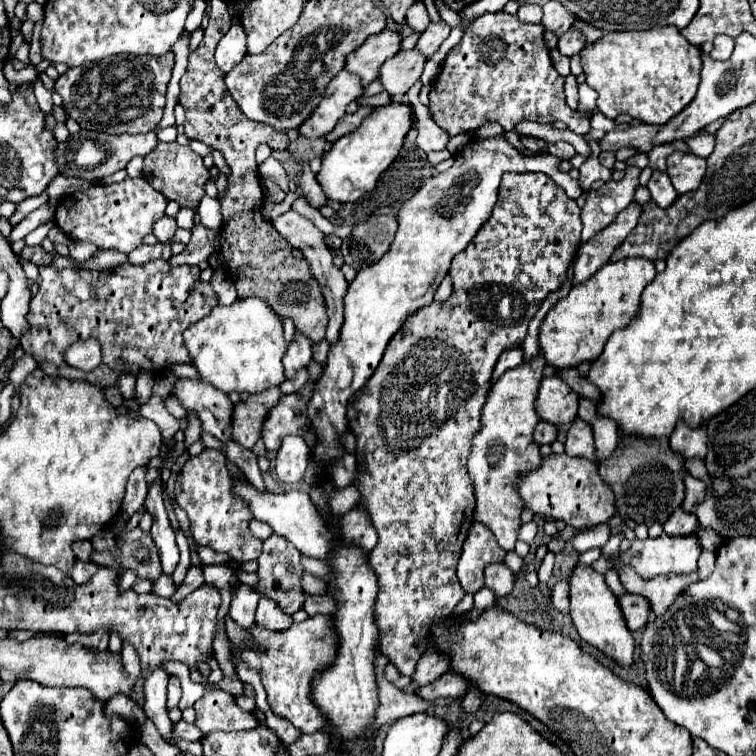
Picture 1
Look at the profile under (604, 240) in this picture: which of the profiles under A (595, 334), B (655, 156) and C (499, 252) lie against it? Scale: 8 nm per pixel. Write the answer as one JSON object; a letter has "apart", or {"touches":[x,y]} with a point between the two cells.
{"A":{"touches":[592,275]},"B":"apart","C":{"touches":[576,253]}}

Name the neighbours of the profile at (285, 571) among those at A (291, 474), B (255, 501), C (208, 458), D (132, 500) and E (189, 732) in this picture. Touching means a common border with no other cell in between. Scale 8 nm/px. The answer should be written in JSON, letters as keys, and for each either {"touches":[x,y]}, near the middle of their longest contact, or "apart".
{"A":"apart","B":{"touches":[289,541]},"C":{"touches":[260,549]},"D":"apart","E":"apart"}

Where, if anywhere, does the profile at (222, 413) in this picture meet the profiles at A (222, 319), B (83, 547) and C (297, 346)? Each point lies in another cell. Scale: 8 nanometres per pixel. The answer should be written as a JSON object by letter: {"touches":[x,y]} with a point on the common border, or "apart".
{"A":{"touches":[212,385]},"B":"apart","C":"apart"}

